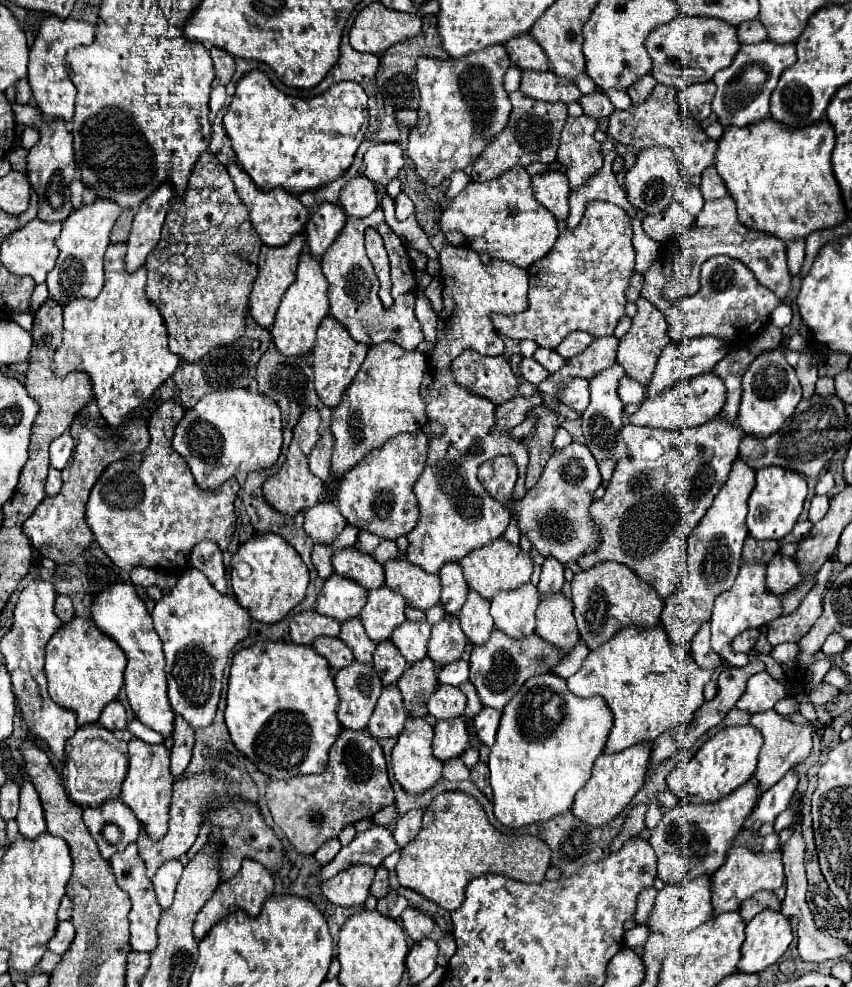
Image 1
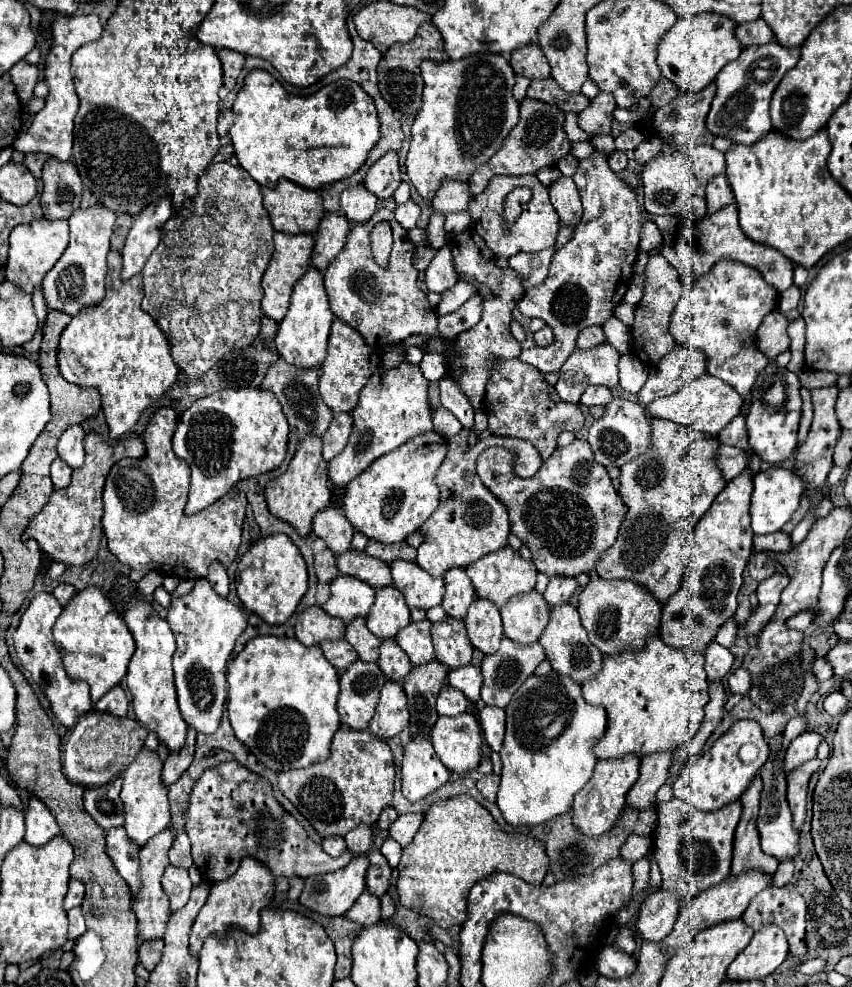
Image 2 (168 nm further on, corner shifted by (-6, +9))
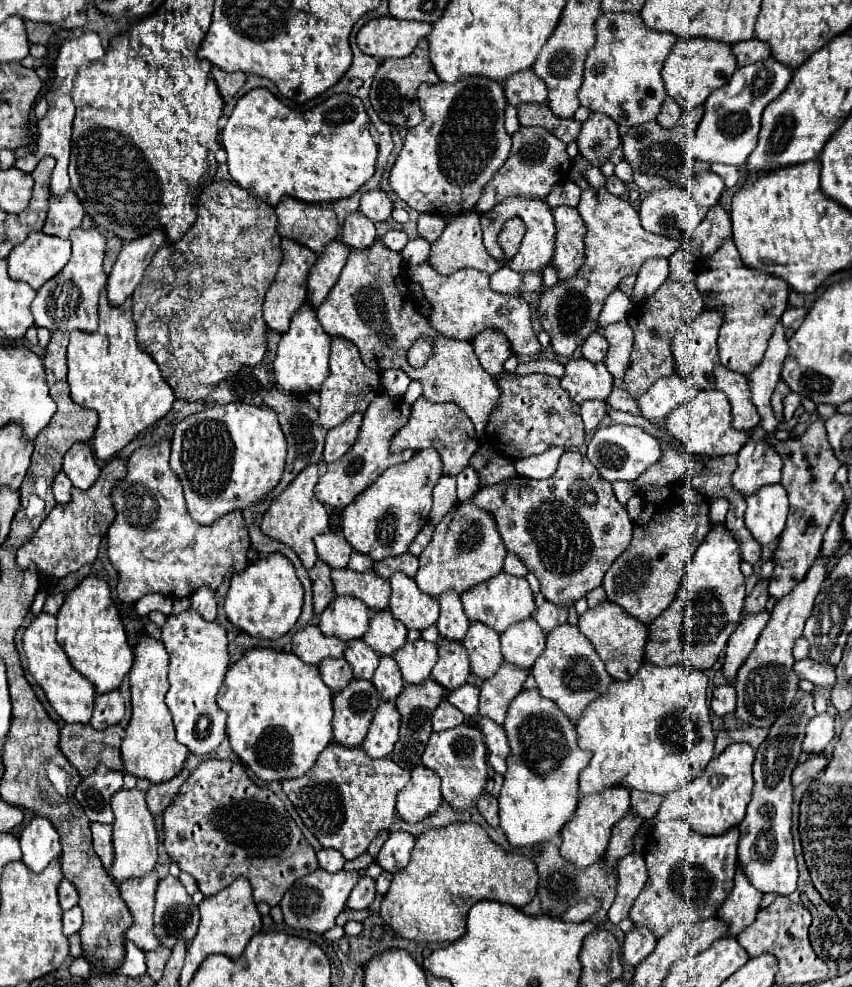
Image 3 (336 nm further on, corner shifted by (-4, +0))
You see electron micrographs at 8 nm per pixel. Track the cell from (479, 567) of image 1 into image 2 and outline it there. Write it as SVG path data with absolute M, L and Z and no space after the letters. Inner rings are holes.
M503 548L503 550L497 550L495 554L487 554L483 556L479 562L473 562L471 566L465 568L467 576L471 578L473 582L473 588L475 588L475 594L479 598L487 598L491 600L495 606L503 606L507 604L507 600L511 596L517 596L517 594L525 594L525 592L531 592L535 588L535 576L537 576L537 568L531 560L523 560L519 554L515 554L511 548Z

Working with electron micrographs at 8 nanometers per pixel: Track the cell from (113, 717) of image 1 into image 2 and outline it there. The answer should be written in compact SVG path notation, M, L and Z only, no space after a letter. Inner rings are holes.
M121 686L111 688L103 698L99 698L99 702L95 702L95 710L107 712L113 716L127 716L127 706L129 702Z

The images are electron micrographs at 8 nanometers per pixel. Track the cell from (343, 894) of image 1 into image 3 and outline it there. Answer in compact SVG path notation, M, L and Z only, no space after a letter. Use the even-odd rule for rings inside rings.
M317 869L315 873L307 875L305 879L299 879L281 899L281 909L285 923L293 929L307 929L315 933L325 933L331 927L335 927L337 915L345 909L349 893L359 881L357 871L339 871L339 873L327 873L323 869Z

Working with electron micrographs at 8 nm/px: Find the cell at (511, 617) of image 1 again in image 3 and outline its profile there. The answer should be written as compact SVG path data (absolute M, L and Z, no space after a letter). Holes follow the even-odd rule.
M529 617L525 621L513 623L501 633L501 653L507 663L519 667L533 667L541 655L541 627Z

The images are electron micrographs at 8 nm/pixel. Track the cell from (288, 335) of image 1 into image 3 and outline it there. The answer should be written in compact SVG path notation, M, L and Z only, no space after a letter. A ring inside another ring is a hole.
M307 301L305 305L301 305L295 311L287 333L281 335L281 341L277 347L277 357L273 363L277 385L281 389L297 391L297 393L319 391L321 383L329 375L329 343L331 343L331 337L323 331L323 327L315 315L315 307L311 307L311 303Z

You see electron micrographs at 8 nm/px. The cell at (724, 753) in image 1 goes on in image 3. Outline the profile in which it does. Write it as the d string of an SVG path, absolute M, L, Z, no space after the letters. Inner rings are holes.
M731 743L717 759L709 761L705 773L681 789L675 789L665 795L659 811L657 821L667 819L683 819L693 827L693 831L701 835L719 835L725 833L729 827L739 825L745 817L745 809L751 799L753 789L753 775L751 767L755 761L755 751L749 743Z

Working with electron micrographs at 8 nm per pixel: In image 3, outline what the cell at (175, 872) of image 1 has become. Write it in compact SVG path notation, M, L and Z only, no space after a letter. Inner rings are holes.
M167 875L157 887L155 905L155 933L165 947L173 947L179 939L191 941L199 925L199 911L183 883Z

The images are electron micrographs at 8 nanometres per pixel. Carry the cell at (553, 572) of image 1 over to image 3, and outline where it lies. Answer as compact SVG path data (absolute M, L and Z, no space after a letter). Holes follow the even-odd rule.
M543 603L541 607L537 607L537 611L535 611L533 617L535 617L535 621L539 623L539 627L541 627L545 633L549 633L553 627L557 627L557 625L561 625L561 623L567 621L567 613L569 613L569 609L563 607L563 605Z

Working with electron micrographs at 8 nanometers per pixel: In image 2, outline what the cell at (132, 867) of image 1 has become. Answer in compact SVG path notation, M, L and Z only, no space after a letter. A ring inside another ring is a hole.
M121 828L105 832L105 848L107 848L107 856L113 860L115 870L123 876L129 888L137 892L139 890L139 876L137 876L139 848L127 838L127 834Z

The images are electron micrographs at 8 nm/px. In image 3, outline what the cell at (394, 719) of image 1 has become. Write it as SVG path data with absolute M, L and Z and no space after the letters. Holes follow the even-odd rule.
M381 701L375 709L375 717L371 721L369 733L363 741L363 749L373 759L385 757L393 751L399 735L401 715L395 707L395 701Z

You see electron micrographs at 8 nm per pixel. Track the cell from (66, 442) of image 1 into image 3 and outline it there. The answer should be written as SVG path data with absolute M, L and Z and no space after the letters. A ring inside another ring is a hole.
M75 443L63 459L63 471L71 479L71 483L79 489L89 489L97 475L99 465L93 459L93 449L89 443Z

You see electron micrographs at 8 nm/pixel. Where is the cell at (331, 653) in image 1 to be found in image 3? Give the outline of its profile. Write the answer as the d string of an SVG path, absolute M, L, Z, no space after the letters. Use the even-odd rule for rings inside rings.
M345 657L323 659L321 665L319 665L319 671L321 671L325 685L335 693L341 691L353 679L353 671L351 671L349 663L345 661Z

